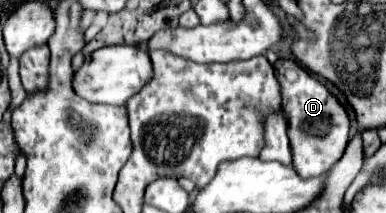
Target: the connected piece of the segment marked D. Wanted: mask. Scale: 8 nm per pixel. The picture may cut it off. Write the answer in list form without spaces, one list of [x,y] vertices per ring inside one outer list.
[[[280,58],[276,60],[274,70],[280,82],[282,110],[286,114],[288,138],[294,154],[294,162],[292,162],[294,170],[302,178],[324,174],[324,170],[330,170],[344,154],[350,136],[350,116],[346,108],[338,102],[338,98],[322,82],[318,82],[308,70],[304,70],[298,62]]]

